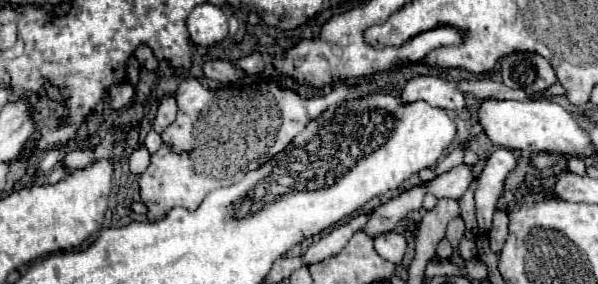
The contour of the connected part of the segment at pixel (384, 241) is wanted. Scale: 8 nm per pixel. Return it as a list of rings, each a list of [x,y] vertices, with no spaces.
[[[386,232],[386,234],[380,234],[374,238],[374,248],[384,260],[398,264],[398,262],[402,262],[402,258],[406,254],[408,242],[406,242],[404,234]]]

